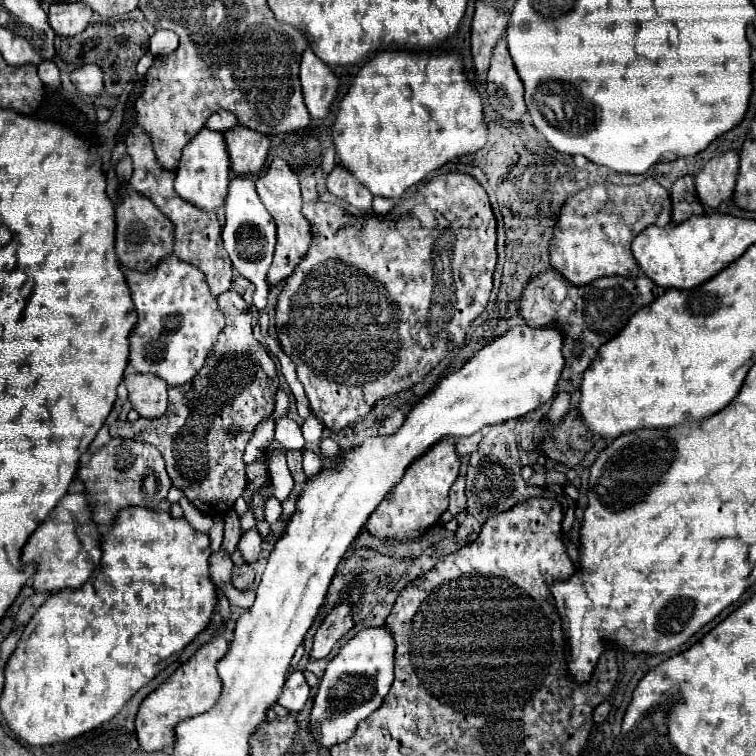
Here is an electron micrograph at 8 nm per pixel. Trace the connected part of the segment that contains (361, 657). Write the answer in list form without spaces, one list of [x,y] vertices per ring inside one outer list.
[[[371,627],[359,631],[341,651],[329,661],[325,675],[321,679],[319,691],[313,701],[307,731],[315,747],[331,749],[333,745],[345,743],[357,729],[357,725],[367,719],[383,703],[389,687],[393,683],[393,653],[395,641],[385,627]]]

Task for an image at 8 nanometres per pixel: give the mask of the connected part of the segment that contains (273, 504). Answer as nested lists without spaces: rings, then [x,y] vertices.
[[[270,497],[265,503],[264,515],[270,525],[274,524],[280,517],[282,511],[281,502],[275,497]]]

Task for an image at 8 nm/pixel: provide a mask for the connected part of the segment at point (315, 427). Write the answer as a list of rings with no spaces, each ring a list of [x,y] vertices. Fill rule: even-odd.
[[[309,415],[303,423],[303,437],[307,443],[315,443],[321,439],[321,433],[323,433],[323,423],[315,419],[315,415]]]

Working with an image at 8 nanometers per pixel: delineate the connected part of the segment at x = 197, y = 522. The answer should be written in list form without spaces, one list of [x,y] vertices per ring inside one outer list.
[[[184,495],[179,500],[179,504],[183,509],[184,517],[189,521],[191,526],[198,531],[208,533],[213,525],[212,518],[203,515]]]

